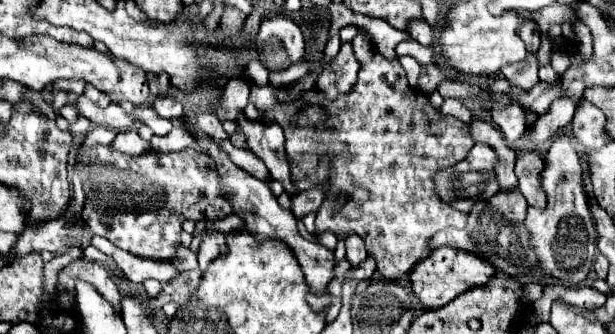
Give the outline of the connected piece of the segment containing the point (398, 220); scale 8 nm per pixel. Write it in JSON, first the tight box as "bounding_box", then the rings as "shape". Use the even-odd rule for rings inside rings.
{"bounding_box":[250,29,474,279],"shape":[[[358,29],[358,35],[352,39],[352,49],[356,61],[360,61],[360,73],[356,85],[348,93],[316,103],[316,87],[308,91],[292,91],[290,85],[266,83],[264,87],[258,87],[252,83],[250,103],[262,113],[262,121],[276,121],[284,129],[286,157],[292,163],[292,179],[296,181],[296,187],[304,189],[302,183],[306,183],[306,187],[316,185],[326,191],[326,199],[316,211],[316,231],[332,231],[338,239],[344,239],[350,233],[360,235],[366,243],[368,255],[376,261],[376,273],[384,279],[400,279],[432,251],[430,239],[437,231],[446,226],[466,226],[468,215],[442,201],[432,189],[432,183],[438,171],[456,165],[468,155],[474,147],[474,139],[468,123],[442,115],[440,109],[430,105],[429,97],[411,88],[400,61],[386,59],[366,39],[362,29]],[[278,91],[290,93],[292,99],[280,103]]]}

